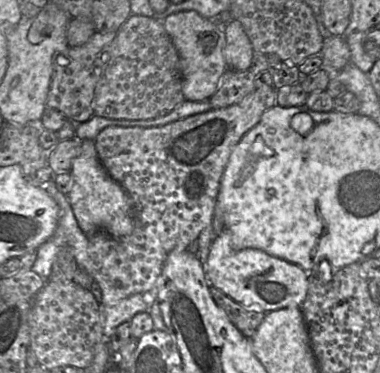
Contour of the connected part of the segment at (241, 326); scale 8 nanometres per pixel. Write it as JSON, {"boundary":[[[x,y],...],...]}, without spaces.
{"boundary":[[[209,282],[208,287],[215,304],[225,312],[231,323],[246,338],[252,338],[267,312],[248,310]]]}

